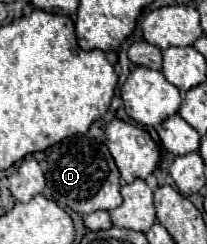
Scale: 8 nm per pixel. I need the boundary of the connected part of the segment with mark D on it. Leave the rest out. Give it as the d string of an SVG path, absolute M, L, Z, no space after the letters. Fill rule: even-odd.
M87 135L69 137L69 139L57 143L55 147L51 147L51 153L45 159L43 169L45 169L47 187L51 191L51 197L59 205L73 209L79 215L89 215L99 209L113 211L123 201L121 193L119 193L121 175L119 175L119 169L113 161L109 149L103 143L99 143Z

